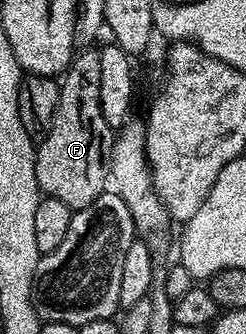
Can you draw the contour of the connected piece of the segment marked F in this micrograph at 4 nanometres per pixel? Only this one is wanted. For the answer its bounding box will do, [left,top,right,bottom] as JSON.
[35,49,113,209]

